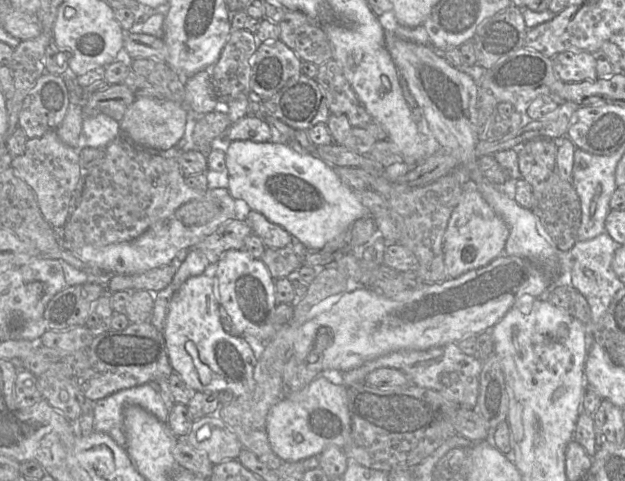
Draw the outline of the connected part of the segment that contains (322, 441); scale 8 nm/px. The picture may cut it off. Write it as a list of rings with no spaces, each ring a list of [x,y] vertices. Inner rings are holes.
[[[316,377],[303,390],[283,398],[271,407],[266,418],[268,441],[283,462],[300,462],[319,456],[328,446],[343,447],[351,429],[346,388]]]

